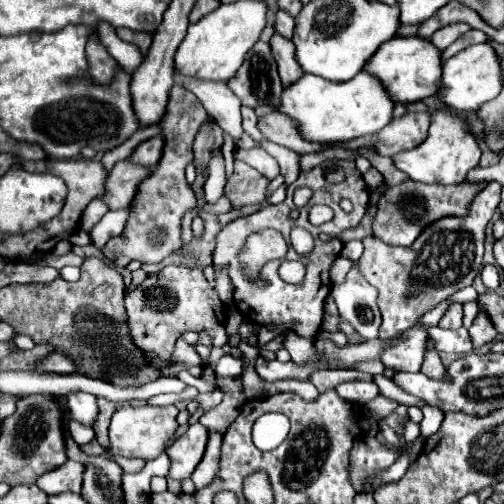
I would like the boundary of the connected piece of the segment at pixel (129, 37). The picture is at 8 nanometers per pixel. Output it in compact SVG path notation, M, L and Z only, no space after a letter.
M116 29L116 35L122 39L122 41L128 41L132 45L136 45L140 49L140 53L146 57L148 49L150 49L150 43L152 43L152 35L148 33L138 33L138 31L130 31L130 29Z

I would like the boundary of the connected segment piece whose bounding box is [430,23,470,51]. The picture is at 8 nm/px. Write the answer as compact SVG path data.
M454 23L454 25L446 25L444 29L440 29L440 31L436 31L430 39L432 39L432 43L440 49L440 51L444 51L448 45L452 45L460 35L464 35L466 31L470 31L470 25L466 25L466 23Z

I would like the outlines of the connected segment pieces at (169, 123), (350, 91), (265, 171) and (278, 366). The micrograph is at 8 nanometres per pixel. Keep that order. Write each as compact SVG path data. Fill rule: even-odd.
M174 85L170 91L168 111L162 119L164 157L160 159L160 165L154 169L154 175L140 185L136 193L136 209L128 219L124 231L116 239L112 237L102 247L102 255L116 267L126 267L130 261L162 263L166 257L182 249L182 217L188 209L196 205L196 195L184 179L184 167L194 157L192 141L206 119L208 113L204 113L200 101L196 101L196 97L192 97L192 93L188 93L182 85Z
M362 71L352 81L336 83L318 75L304 75L282 91L280 111L300 123L300 133L312 143L346 143L356 137L378 133L392 121L394 101L374 75Z
M234 149L234 161L244 161L246 165L254 167L258 173L262 173L268 179L274 179L280 173L276 159L270 157L268 153L264 153L262 149L250 149L250 151Z
M264 357L256 359L256 373L260 379L264 381L278 381L278 379L298 379L298 381L308 381L308 377L312 375L314 367L312 365L304 365L298 367L296 363L288 361L288 363L280 363L280 361L266 361Z

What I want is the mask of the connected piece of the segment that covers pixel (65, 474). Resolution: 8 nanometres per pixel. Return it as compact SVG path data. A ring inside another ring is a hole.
M66 461L64 465L56 467L54 471L44 473L42 477L38 477L36 485L46 493L46 495L58 495L64 491L72 491L72 493L80 493L80 485L82 485L82 471L84 467L76 461Z

